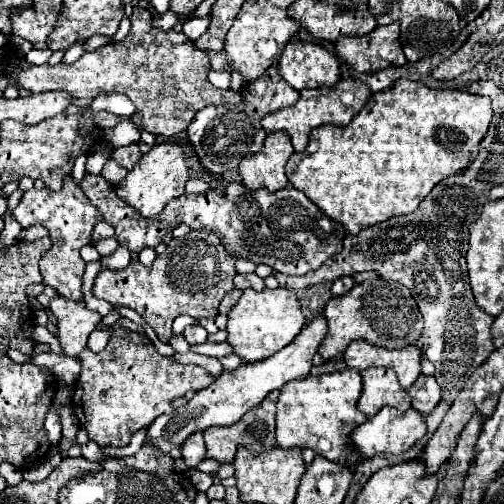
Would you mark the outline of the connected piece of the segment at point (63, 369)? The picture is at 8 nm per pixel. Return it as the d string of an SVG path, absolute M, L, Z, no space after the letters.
M39 353L39 355L31 355L31 361L39 367L49 369L49 373L53 373L55 377L65 379L65 383L75 383L77 375L81 371L81 363L77 359L65 357L65 355L57 355L57 353Z

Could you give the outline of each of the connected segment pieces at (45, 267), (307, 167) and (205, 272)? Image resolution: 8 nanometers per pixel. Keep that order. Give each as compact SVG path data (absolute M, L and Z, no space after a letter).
M67 175L63 179L63 189L57 193L47 191L47 189L25 191L23 199L11 211L11 215L15 217L15 221L19 221L22 228L28 228L35 223L47 227L49 237L53 241L53 247L39 261L43 283L47 287L53 287L57 291L57 295L61 295L65 299L83 301L81 279L83 279L83 271L85 271L85 261L81 259L79 249L91 241L93 227L97 221L101 221L103 215L99 215L99 211L95 211L95 207L91 207L91 203L87 203L87 197L83 195L81 187L73 181L73 177Z
M399 79L391 89L373 93L347 127L323 125L311 131L307 149L293 153L287 161L287 177L289 183L321 207L325 215L337 219L349 233L359 233L367 225L413 213L439 181L463 173L479 153L479 143L487 133L491 113L489 97L457 89L429 89L421 81Z
M189 231L185 237L171 239L165 253L157 255L149 267L131 261L125 269L103 269L95 277L93 295L109 301L113 307L133 309L157 333L159 341L169 343L173 335L171 323L177 315L191 315L195 319L217 315L221 299L233 289L233 275L237 273L235 261L237 257L223 247L217 235L209 231Z

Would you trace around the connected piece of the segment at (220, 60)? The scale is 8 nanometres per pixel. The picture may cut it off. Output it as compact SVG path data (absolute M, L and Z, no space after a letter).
M205 51L209 61L211 61L211 69L215 71L225 71L227 69L227 55L223 51Z

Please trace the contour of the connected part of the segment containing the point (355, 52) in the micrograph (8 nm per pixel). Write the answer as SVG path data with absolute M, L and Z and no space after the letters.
M399 23L377 27L363 37L341 37L333 45L339 61L357 73L375 73L407 63L399 43Z

